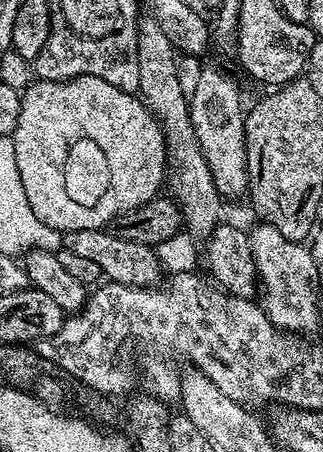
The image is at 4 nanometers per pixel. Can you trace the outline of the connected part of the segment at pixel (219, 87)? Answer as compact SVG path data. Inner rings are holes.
M206 66L198 74L194 90L189 95L191 124L200 142L204 159L211 168L215 187L221 197L234 198L247 191L248 161L245 144L245 109L237 82L224 70Z

